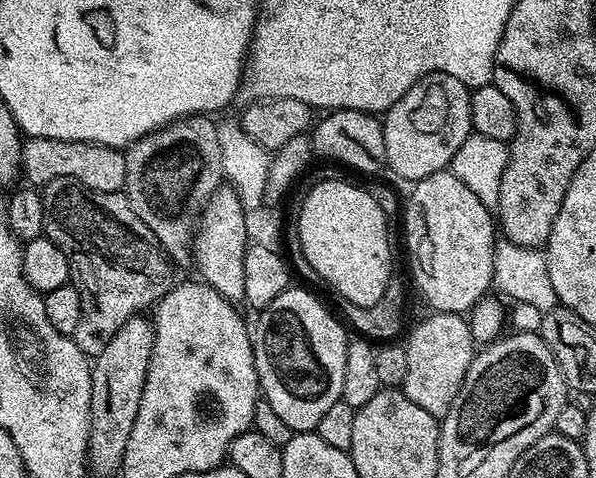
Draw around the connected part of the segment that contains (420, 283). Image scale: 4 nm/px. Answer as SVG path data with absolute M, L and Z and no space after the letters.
M449 169L437 171L428 177L417 180L413 184L414 187L410 191L410 200L404 203L404 239L406 235L406 247L410 250L410 263L414 266L414 283L418 286L420 294L426 298L426 303L438 313L466 313L474 308L481 299L487 298L488 292L491 290L494 281L494 249L496 246L496 238L494 239L494 231L496 235L496 219L492 214L491 208L484 205L484 201L480 201L480 197L476 197L476 193L472 193L472 189L468 189L468 185L464 185L464 181L460 181L460 177L456 177Z

